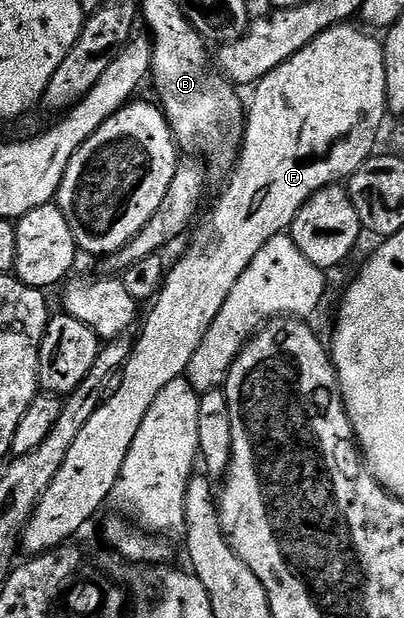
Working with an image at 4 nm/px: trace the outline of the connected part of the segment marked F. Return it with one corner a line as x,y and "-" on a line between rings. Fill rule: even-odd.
346,22
336,24
333,28
327,29
323,34
319,34
319,38
315,38
307,46
303,46
303,50
299,50
299,54
295,54
287,62
283,62
275,70
271,70
271,74
264,76
262,80
258,80
255,87
252,89
253,101
248,101
247,104
247,119
245,121
245,140
242,142
241,155
237,160
237,165
233,168
231,175
228,177
229,185
225,188
225,193
217,200
217,205
209,212
209,217
205,220
205,225
197,232
197,237
193,240
193,245
185,252
185,257
178,262
177,265
168,269
165,277
165,282
161,287
160,292
152,301
153,309
149,312
149,317
140,325
141,333
136,333
133,349
131,354
125,360
124,365
119,373
121,381
117,388
112,389
102,399
99,410
95,410
95,414
91,414
89,421
83,425
83,430
79,430
75,442
71,442
71,450
67,450
67,458
63,458
63,466
59,466
59,474
55,474
55,478
51,482
51,486
47,486
47,490
41,496
41,500
35,506
35,510
31,514
31,518
25,523
25,530
21,533
19,541
20,547
29,551
30,557
40,556
46,552
50,552
52,548
60,548
63,544
68,544
74,539
73,535
100,510
104,504
110,503
113,491
115,490
115,482
119,482
119,474
123,470
123,462
127,462
127,454
131,450
131,442
135,442
135,434
139,434
139,426
143,426
143,418
147,418
147,410
151,410
151,405
155,403
155,398
159,398
161,393
170,382
182,379
188,370
188,363
194,357
195,352
199,348
199,344
204,341
204,335
207,334
208,328
215,322
216,315
223,310
223,304
227,300
228,294
235,287
235,282
239,281
240,276
247,270
248,264
262,250
275,235
288,233
293,226
293,219
299,214
299,210
306,202
312,198
319,190
331,188
340,185
342,182
348,181
355,170
359,170
359,166
365,163
370,156
373,155
373,143
375,142
376,132
387,119
387,105
385,103
385,49
382,41
377,40
364,27
356,28
356,23

